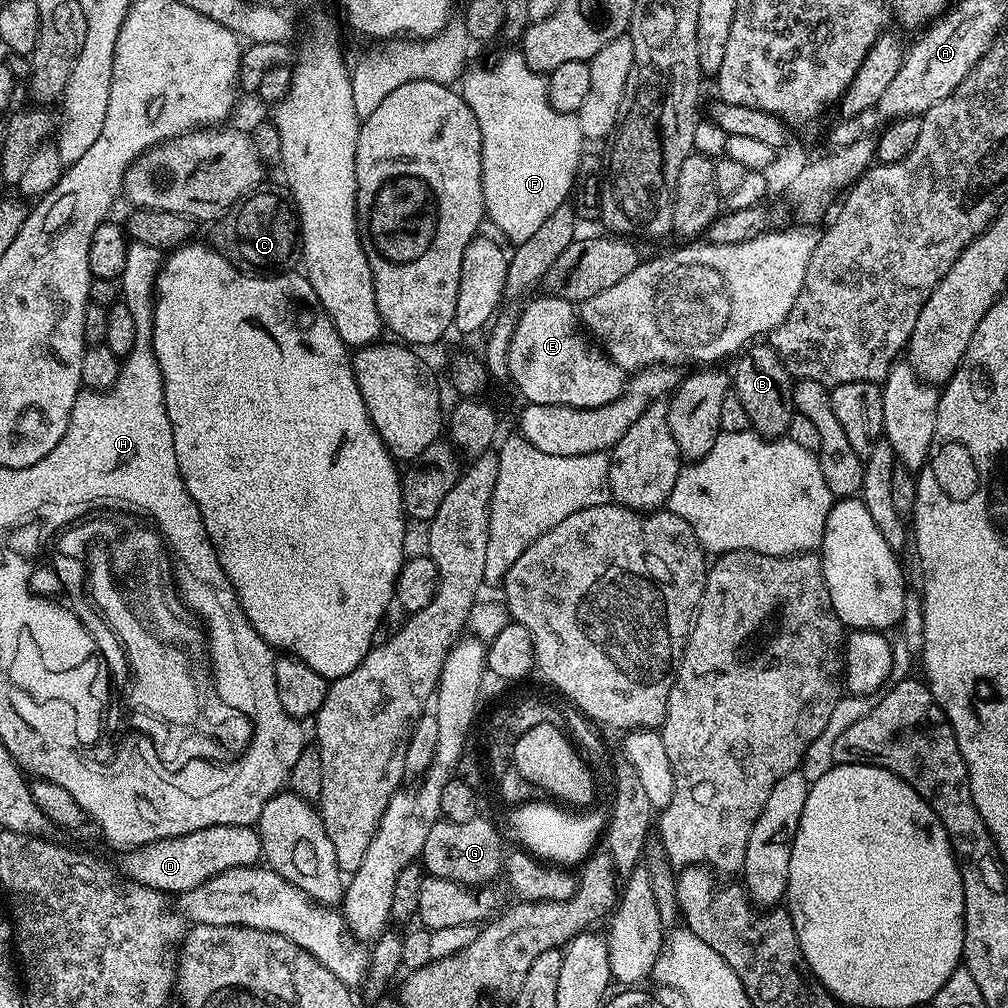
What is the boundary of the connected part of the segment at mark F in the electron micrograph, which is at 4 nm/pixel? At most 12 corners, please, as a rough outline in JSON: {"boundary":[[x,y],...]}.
{"boundary":[[513,50],[465,71],[489,221],[520,245],[569,201],[586,139]]}

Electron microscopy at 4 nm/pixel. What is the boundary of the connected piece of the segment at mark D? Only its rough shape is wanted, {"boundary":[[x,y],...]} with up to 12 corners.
{"boundary":[[206,826],[127,849],[120,871],[165,894],[259,865],[260,833]]}

